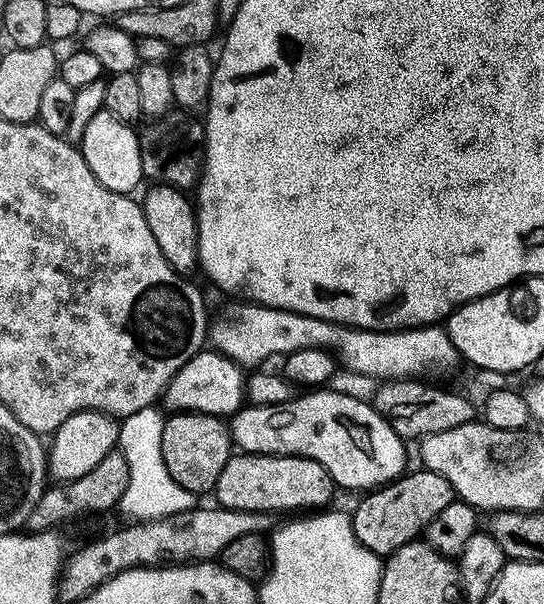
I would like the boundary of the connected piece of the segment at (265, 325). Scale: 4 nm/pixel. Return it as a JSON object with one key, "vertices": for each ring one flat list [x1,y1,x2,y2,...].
{"vertices":[[246,304,241,308,241,319,223,319,209,329,212,348,245,369,255,369,277,354,286,357,290,353,307,349,328,349,335,352,342,368,365,377,378,377,384,383,390,379,417,379,421,373,449,373,459,362,455,343,448,332,437,325,419,329,355,329,337,325,332,321,315,319,297,312]]}

